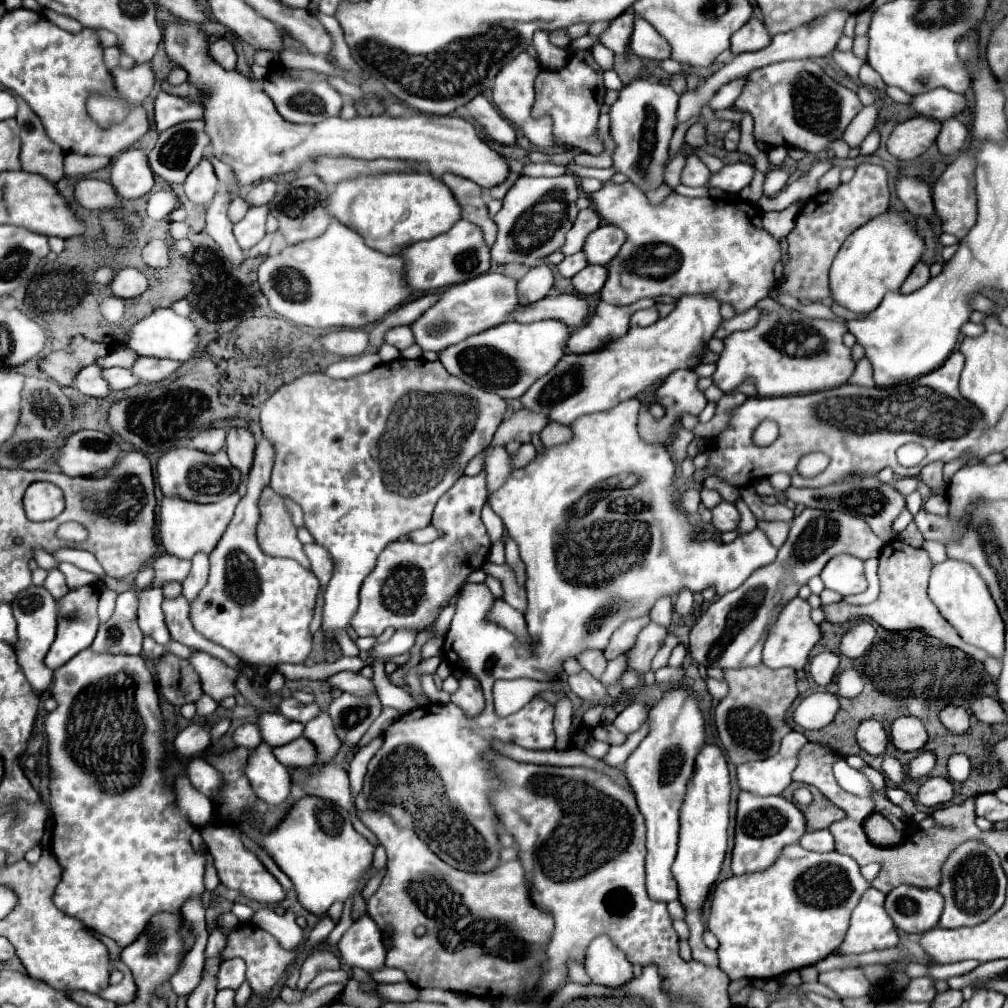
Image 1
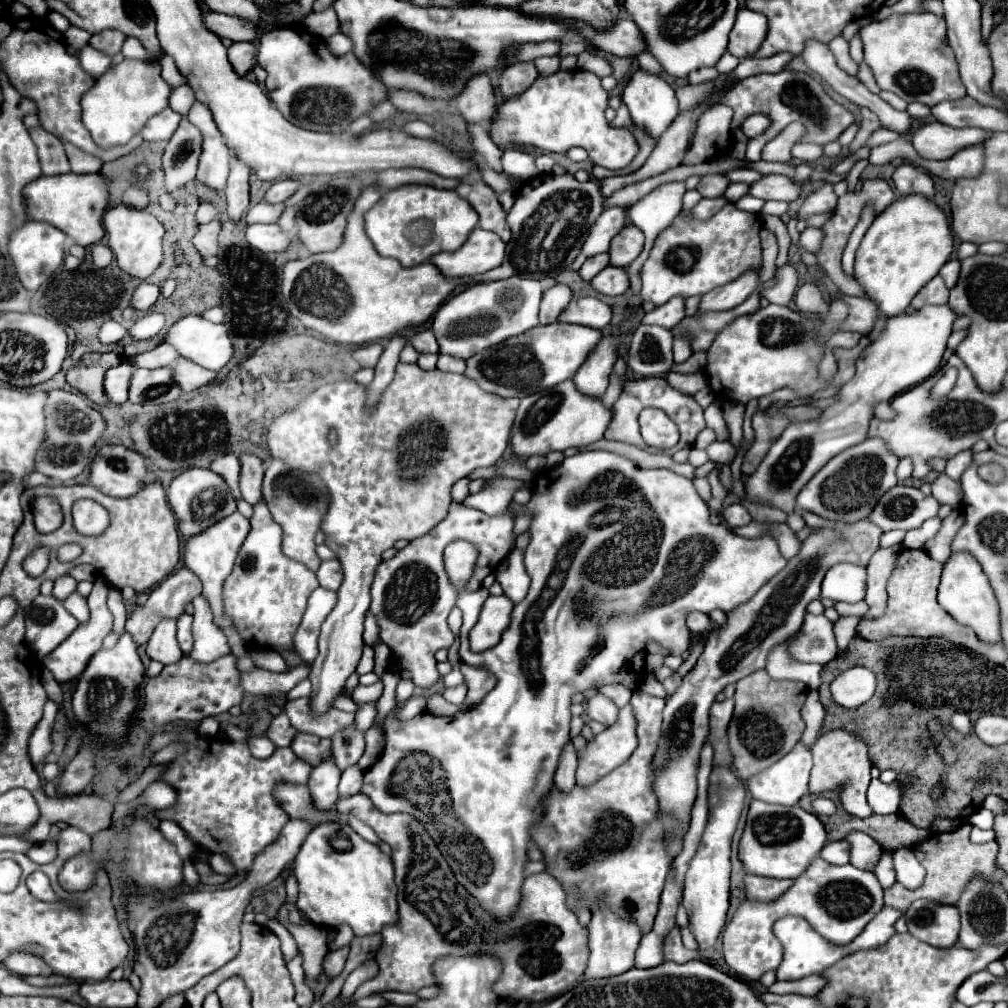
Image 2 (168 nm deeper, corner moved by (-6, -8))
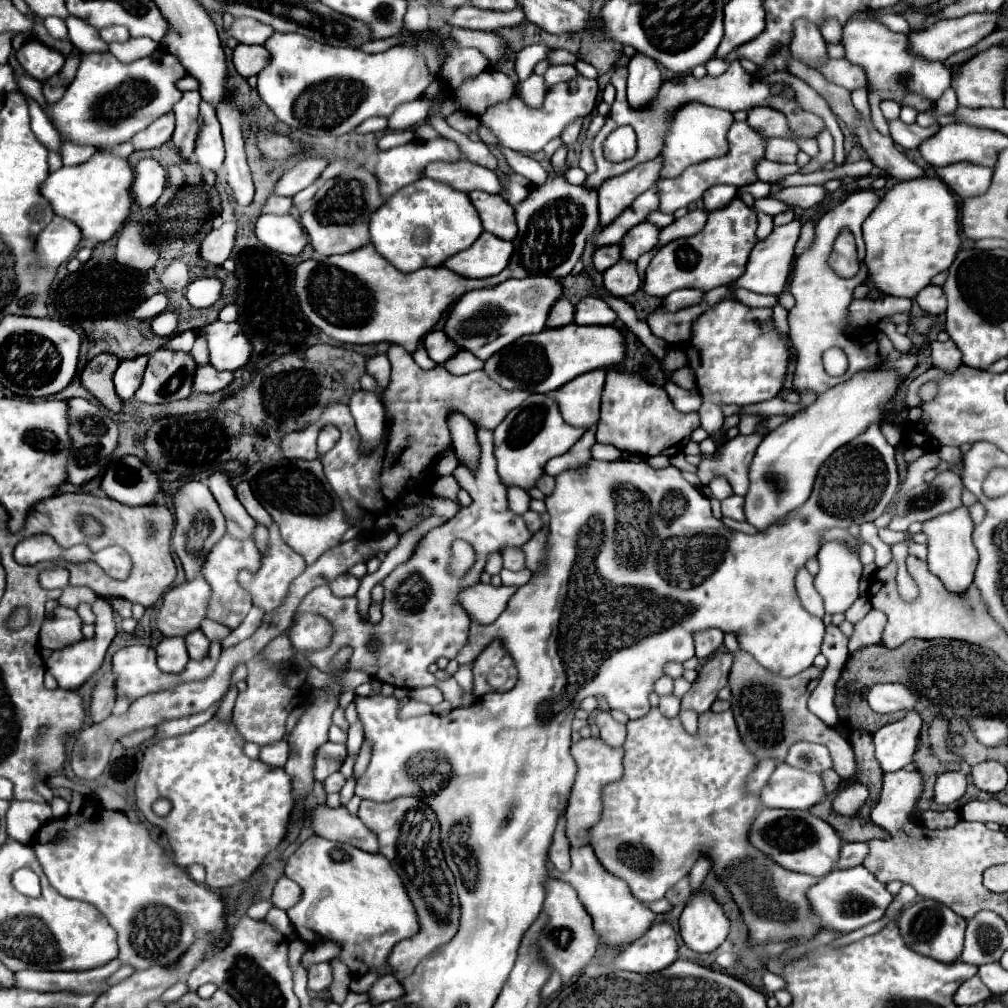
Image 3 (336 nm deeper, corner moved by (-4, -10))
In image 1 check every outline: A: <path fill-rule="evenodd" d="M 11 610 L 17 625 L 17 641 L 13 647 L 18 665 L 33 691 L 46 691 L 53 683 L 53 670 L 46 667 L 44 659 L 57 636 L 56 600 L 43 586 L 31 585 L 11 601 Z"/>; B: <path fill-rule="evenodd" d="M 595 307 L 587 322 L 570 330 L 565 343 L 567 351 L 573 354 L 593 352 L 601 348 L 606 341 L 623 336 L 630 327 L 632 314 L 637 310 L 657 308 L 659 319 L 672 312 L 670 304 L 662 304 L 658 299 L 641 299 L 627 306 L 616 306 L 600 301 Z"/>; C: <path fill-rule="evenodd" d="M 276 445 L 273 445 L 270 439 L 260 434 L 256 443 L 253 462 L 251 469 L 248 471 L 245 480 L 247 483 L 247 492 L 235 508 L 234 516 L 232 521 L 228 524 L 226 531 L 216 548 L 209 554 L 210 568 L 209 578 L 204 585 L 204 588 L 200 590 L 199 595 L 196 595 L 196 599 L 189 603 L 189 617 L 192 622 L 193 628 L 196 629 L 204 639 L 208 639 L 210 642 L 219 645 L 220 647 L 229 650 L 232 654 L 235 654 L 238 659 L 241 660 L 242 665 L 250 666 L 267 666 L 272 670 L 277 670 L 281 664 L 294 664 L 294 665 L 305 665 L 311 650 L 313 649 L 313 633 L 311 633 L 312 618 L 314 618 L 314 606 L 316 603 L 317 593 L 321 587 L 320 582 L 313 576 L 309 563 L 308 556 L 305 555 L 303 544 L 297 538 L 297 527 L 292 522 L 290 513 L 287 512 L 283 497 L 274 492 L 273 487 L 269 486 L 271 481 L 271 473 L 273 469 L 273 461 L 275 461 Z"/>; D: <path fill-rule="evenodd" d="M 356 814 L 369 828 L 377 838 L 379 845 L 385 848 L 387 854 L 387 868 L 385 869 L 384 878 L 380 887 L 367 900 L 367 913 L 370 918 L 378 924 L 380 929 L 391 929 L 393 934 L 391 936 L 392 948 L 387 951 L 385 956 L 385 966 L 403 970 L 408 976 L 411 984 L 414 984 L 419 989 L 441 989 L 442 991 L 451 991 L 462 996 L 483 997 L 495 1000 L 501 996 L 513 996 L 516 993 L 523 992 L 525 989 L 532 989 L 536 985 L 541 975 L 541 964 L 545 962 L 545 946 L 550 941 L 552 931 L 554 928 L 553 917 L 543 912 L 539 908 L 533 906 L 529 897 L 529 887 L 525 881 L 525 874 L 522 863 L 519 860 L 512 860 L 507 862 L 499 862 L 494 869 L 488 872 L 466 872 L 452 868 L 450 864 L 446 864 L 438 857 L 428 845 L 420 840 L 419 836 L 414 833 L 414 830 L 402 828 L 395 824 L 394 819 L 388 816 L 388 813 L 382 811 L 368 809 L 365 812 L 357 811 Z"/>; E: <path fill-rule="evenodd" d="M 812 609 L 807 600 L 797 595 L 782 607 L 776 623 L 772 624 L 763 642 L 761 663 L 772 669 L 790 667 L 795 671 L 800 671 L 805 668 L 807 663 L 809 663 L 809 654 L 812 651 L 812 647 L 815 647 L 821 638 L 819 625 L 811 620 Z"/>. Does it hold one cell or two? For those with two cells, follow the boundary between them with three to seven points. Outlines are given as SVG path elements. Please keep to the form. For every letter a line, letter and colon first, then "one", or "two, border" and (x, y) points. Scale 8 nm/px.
A: one
B: one
C: two, border (268, 485), (260, 492), (257, 504), (257, 544), (268, 555), (290, 557), (310, 570)
D: one
E: one

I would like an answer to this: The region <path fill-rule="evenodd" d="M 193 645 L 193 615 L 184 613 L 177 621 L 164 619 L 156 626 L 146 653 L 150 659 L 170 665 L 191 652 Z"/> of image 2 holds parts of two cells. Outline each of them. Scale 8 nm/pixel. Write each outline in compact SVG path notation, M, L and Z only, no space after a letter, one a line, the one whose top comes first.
M184 613L177 619L177 641L184 655L192 651L193 640L193 615Z
M164 619L156 626L147 641L146 653L164 665L179 662L185 656L177 641L177 621Z

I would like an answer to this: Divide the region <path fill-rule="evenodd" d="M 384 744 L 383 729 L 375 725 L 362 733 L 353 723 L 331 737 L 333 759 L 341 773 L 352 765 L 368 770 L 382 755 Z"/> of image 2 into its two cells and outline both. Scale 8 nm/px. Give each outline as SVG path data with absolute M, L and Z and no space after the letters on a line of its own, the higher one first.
M355 723L346 729L341 729L331 737L333 759L341 773L349 766L357 765L365 750L364 733L358 731Z
M371 726L370 729L367 730L367 733L364 733L364 739L365 750L357 762L357 766L359 766L362 771L368 770L382 755L382 749L385 744L382 727Z

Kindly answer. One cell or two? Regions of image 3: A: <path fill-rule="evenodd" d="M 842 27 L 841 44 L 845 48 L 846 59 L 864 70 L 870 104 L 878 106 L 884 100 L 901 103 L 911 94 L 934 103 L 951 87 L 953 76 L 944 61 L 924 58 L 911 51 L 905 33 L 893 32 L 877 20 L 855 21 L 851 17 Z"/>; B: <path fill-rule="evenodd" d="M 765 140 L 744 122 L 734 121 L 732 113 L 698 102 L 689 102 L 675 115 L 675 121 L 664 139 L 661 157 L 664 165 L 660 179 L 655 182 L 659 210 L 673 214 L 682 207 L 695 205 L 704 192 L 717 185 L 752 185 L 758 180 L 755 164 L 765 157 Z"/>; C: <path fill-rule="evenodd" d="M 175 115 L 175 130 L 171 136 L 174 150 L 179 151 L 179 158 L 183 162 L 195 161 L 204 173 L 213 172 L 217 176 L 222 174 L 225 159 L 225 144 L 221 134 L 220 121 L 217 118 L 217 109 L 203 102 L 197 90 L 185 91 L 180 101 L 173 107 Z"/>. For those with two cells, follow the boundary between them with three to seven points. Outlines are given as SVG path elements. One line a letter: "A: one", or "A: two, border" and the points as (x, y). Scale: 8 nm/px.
A: one
B: two, border (734, 121), (727, 130), (728, 151), (725, 155), (693, 163), (675, 177), (660, 179)
C: two, border (201, 100), (196, 117), (198, 130), (194, 140), (192, 159)

